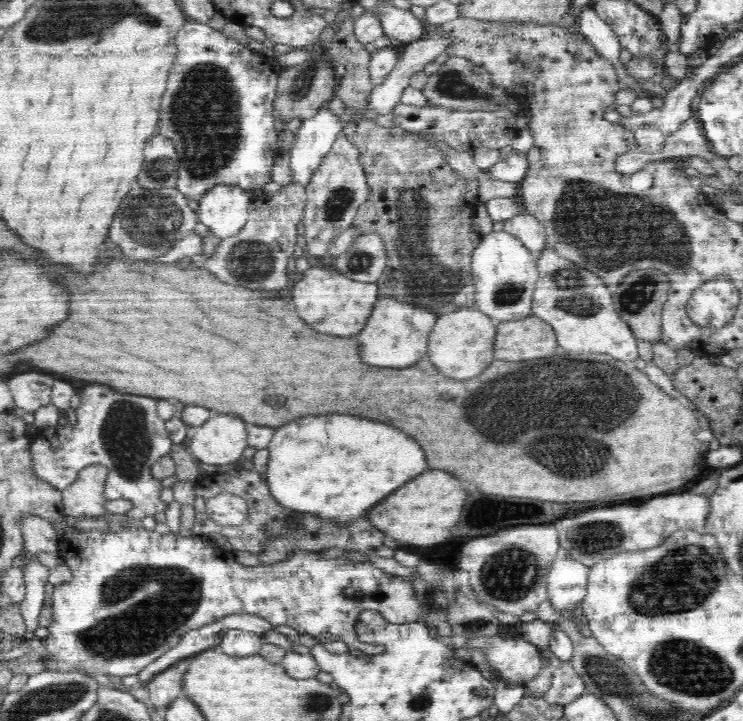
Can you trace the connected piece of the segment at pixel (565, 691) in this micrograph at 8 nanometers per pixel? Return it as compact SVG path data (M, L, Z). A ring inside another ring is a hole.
M559 662L552 671L551 687L543 695L548 704L565 705L587 692L582 677L571 663Z

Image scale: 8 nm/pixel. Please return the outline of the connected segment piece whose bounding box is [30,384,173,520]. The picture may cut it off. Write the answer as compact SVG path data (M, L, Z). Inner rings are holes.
M90 384L78 393L81 404L72 410L69 424L42 429L42 438L50 442L50 448L38 450L40 434L32 440L30 452L35 477L61 491L72 484L86 466L100 464L108 469L104 484L106 500L124 499L134 503L134 508L125 515L141 520L164 512L168 504L159 498L164 487L152 476L151 468L162 456L170 454L173 442L165 429L165 420L158 416L156 400L120 394L102 384Z

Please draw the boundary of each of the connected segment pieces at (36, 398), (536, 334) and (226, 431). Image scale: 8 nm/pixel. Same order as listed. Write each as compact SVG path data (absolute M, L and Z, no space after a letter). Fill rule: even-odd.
M26 372L8 378L6 385L15 400L15 406L26 412L35 412L51 402L51 388L54 378L40 372Z
M532 314L520 320L497 324L494 356L503 362L550 356L554 354L556 346L558 344L554 329Z
M212 413L200 426L191 428L188 446L196 460L214 466L238 461L247 443L247 423L237 416Z

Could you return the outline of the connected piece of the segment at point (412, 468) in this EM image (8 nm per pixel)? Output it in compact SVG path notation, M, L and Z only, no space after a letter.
M346 414L306 416L288 422L276 430L267 449L269 460L266 466L266 482L272 497L288 509L310 513L330 523L362 519L374 504L378 504L396 488L410 482L428 468L422 448L404 432L382 422L354 418Z

